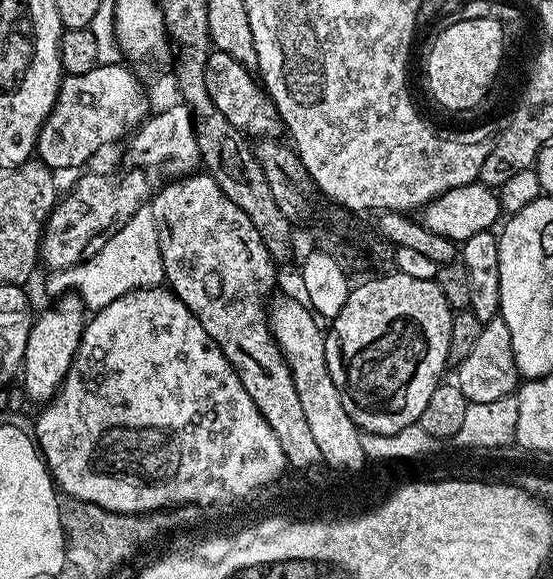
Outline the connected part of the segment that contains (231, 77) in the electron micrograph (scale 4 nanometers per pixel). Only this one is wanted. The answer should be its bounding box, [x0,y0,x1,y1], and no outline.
[205,49,285,139]

